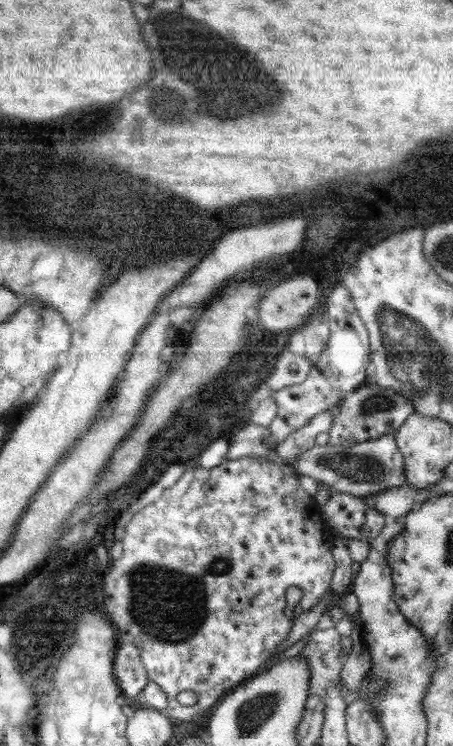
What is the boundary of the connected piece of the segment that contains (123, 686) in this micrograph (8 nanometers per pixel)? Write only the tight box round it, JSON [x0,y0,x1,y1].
[114,641,149,703]

